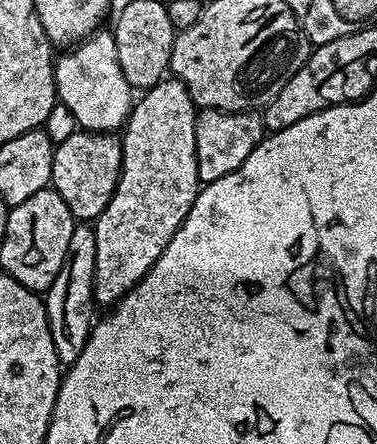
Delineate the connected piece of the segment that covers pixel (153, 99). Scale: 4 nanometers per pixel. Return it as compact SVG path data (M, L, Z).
M164 78L156 86L145 89L133 101L130 116L120 132L122 141L122 173L116 190L104 210L92 222L96 234L96 270L94 271L95 305L113 306L122 295L132 290L148 274L148 270L164 254L168 242L180 230L192 202L196 202L200 181L196 170L196 105L184 82Z

